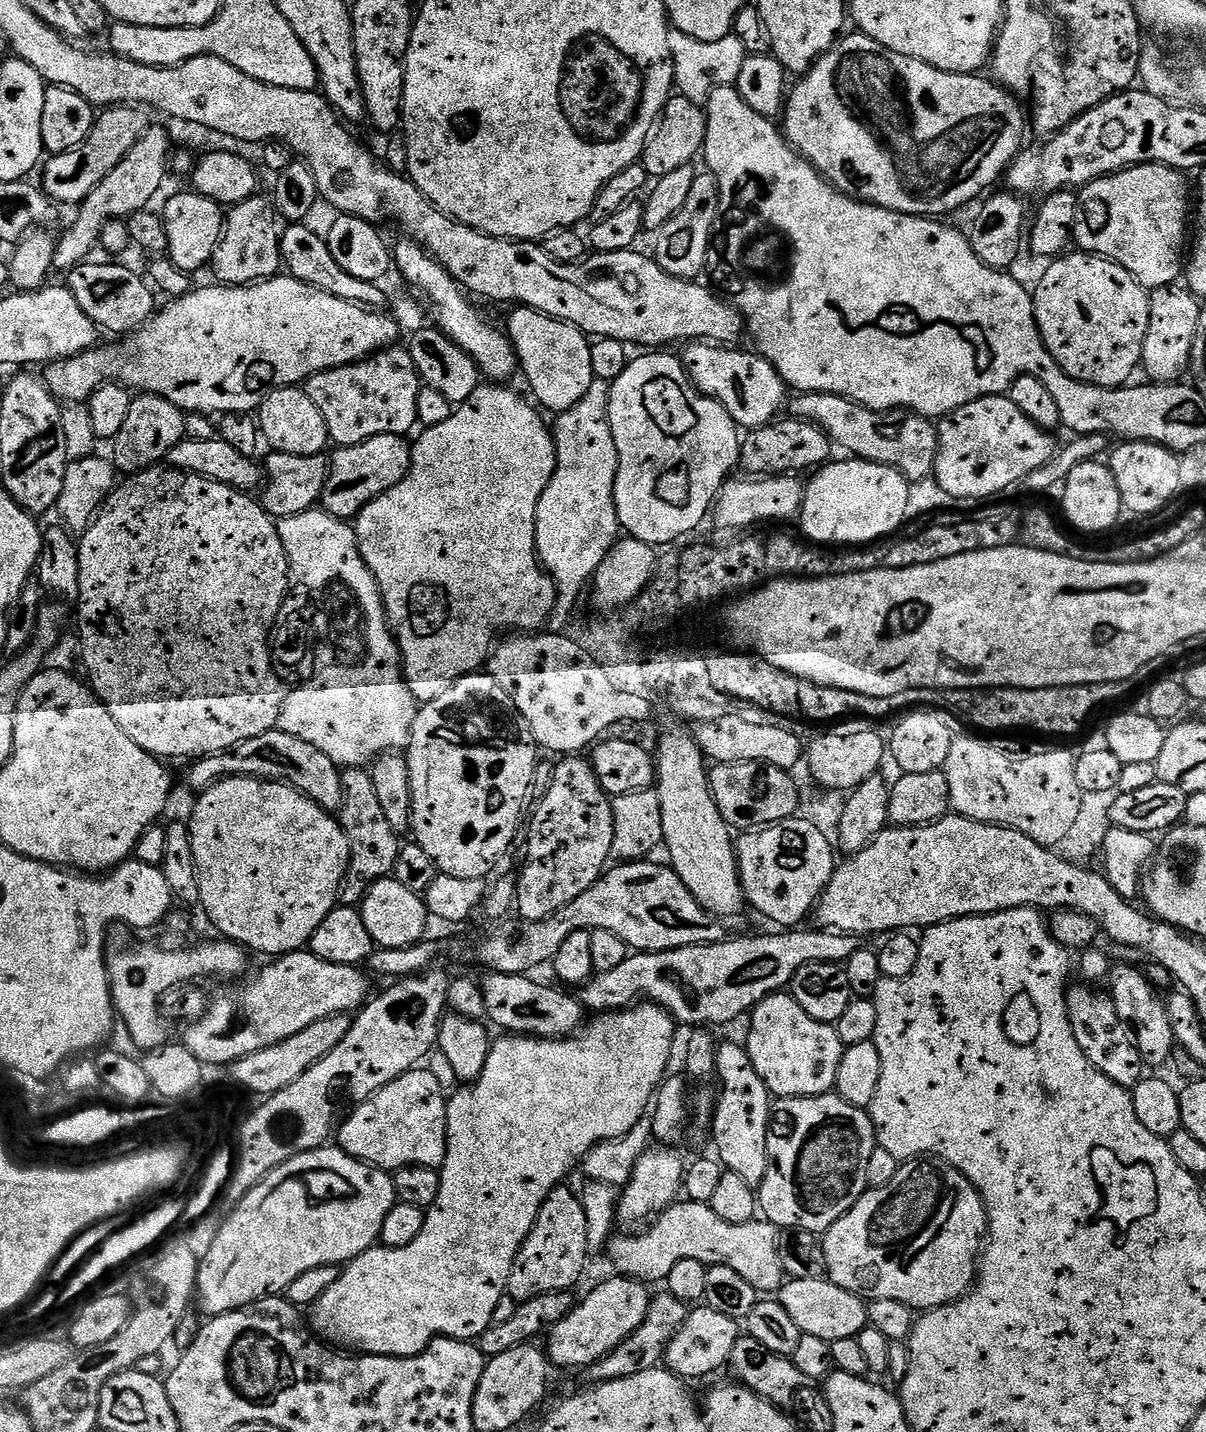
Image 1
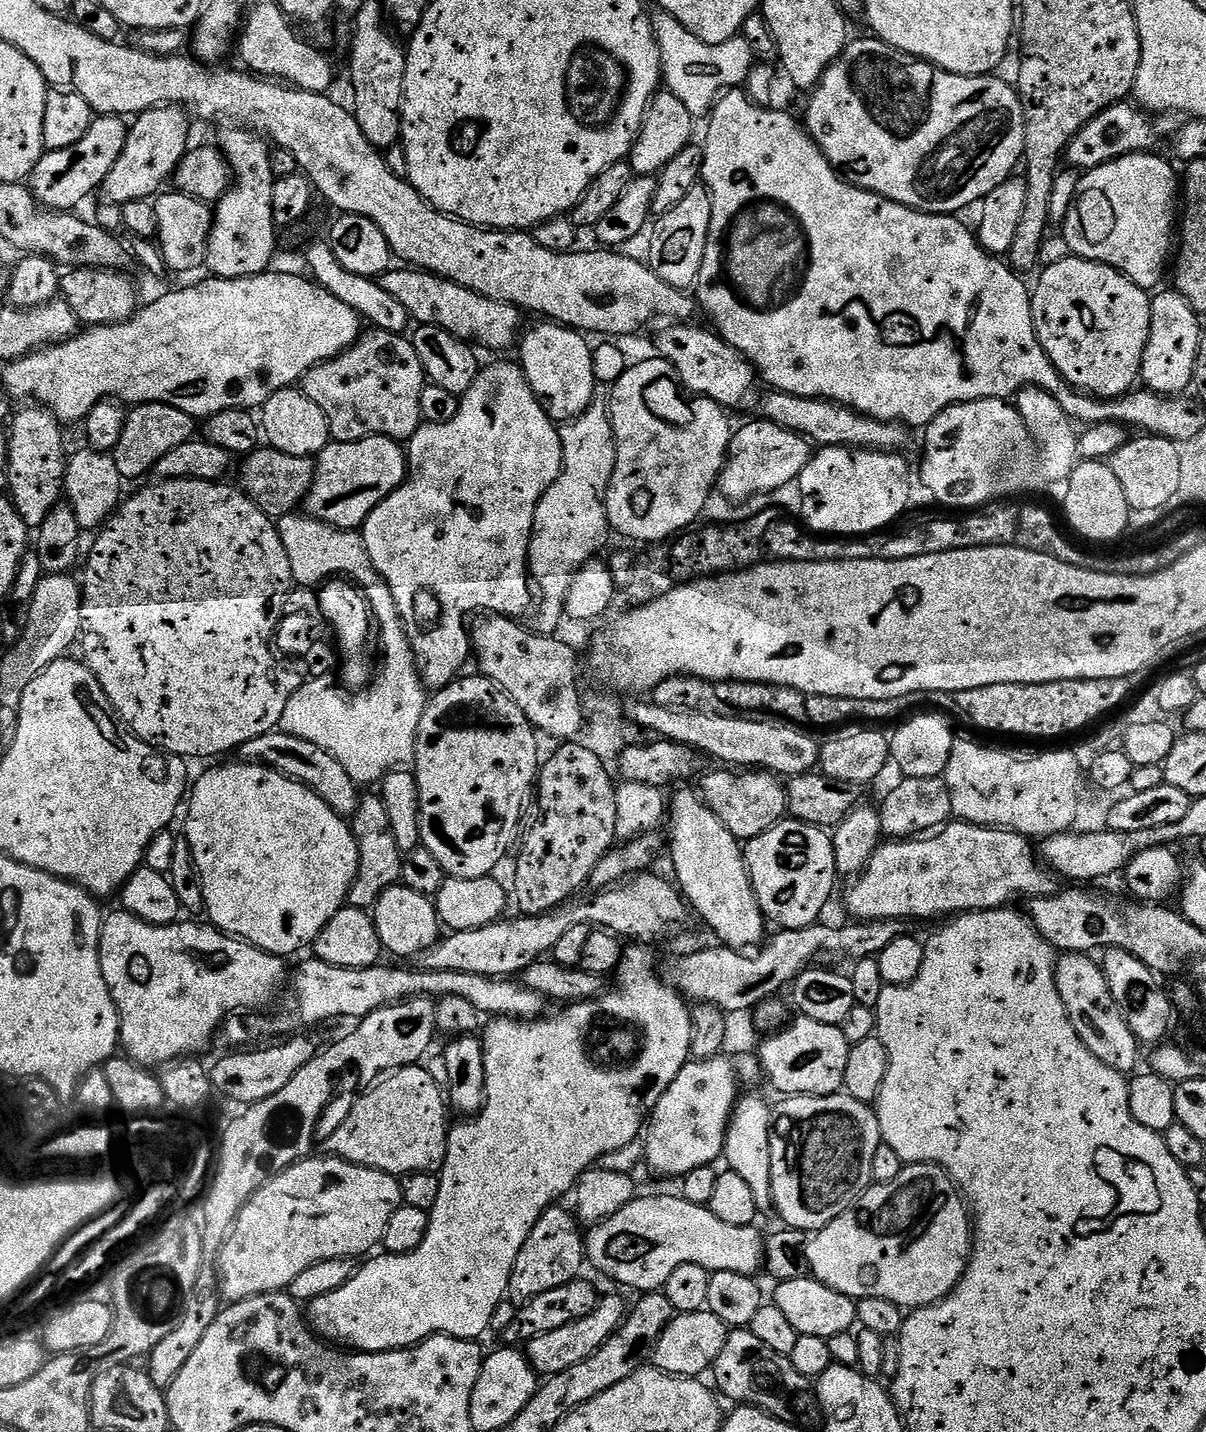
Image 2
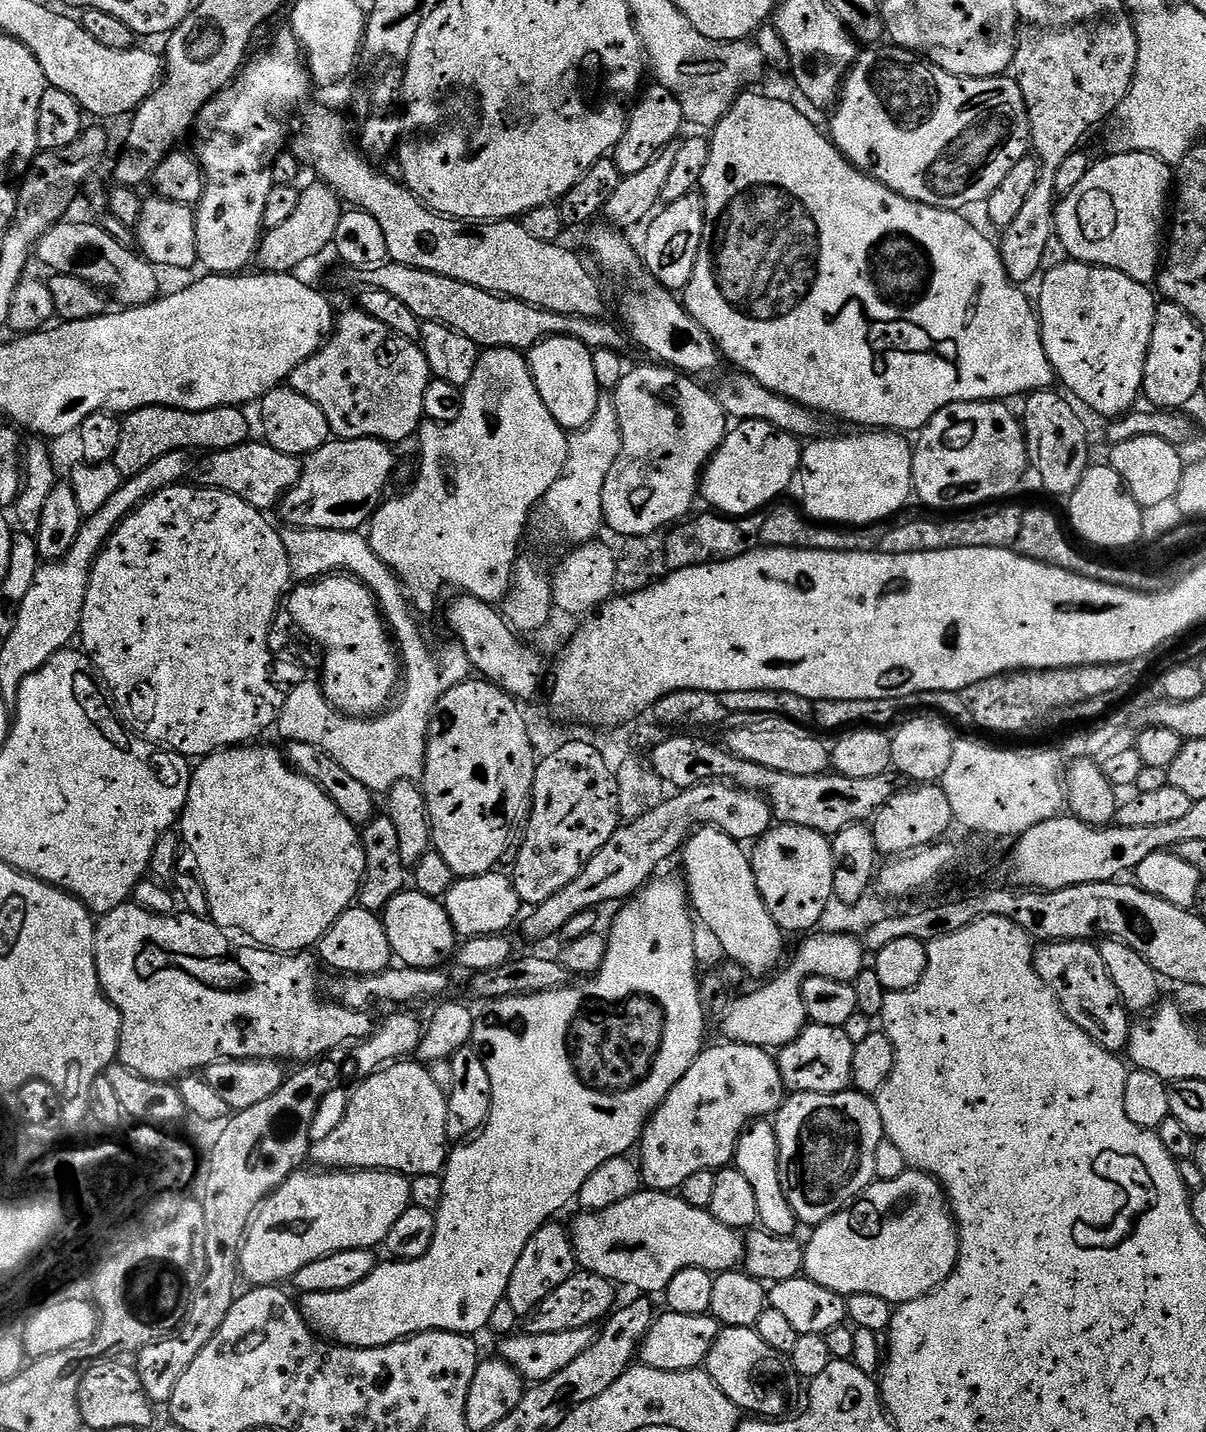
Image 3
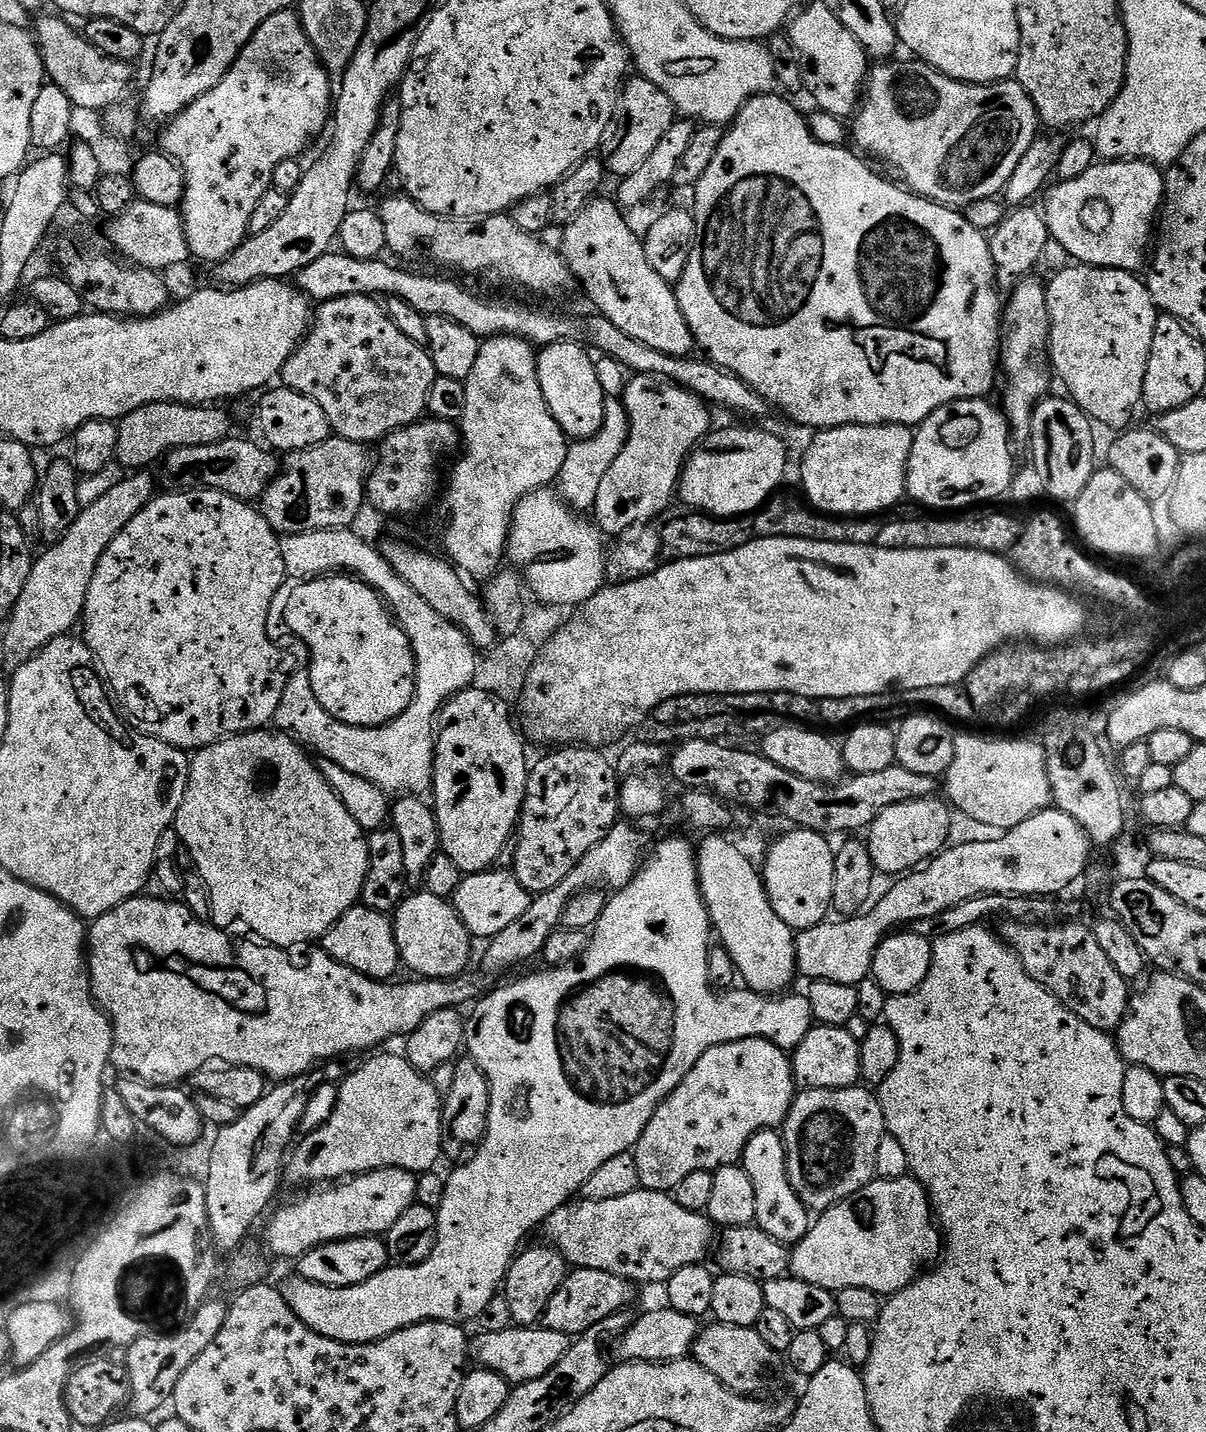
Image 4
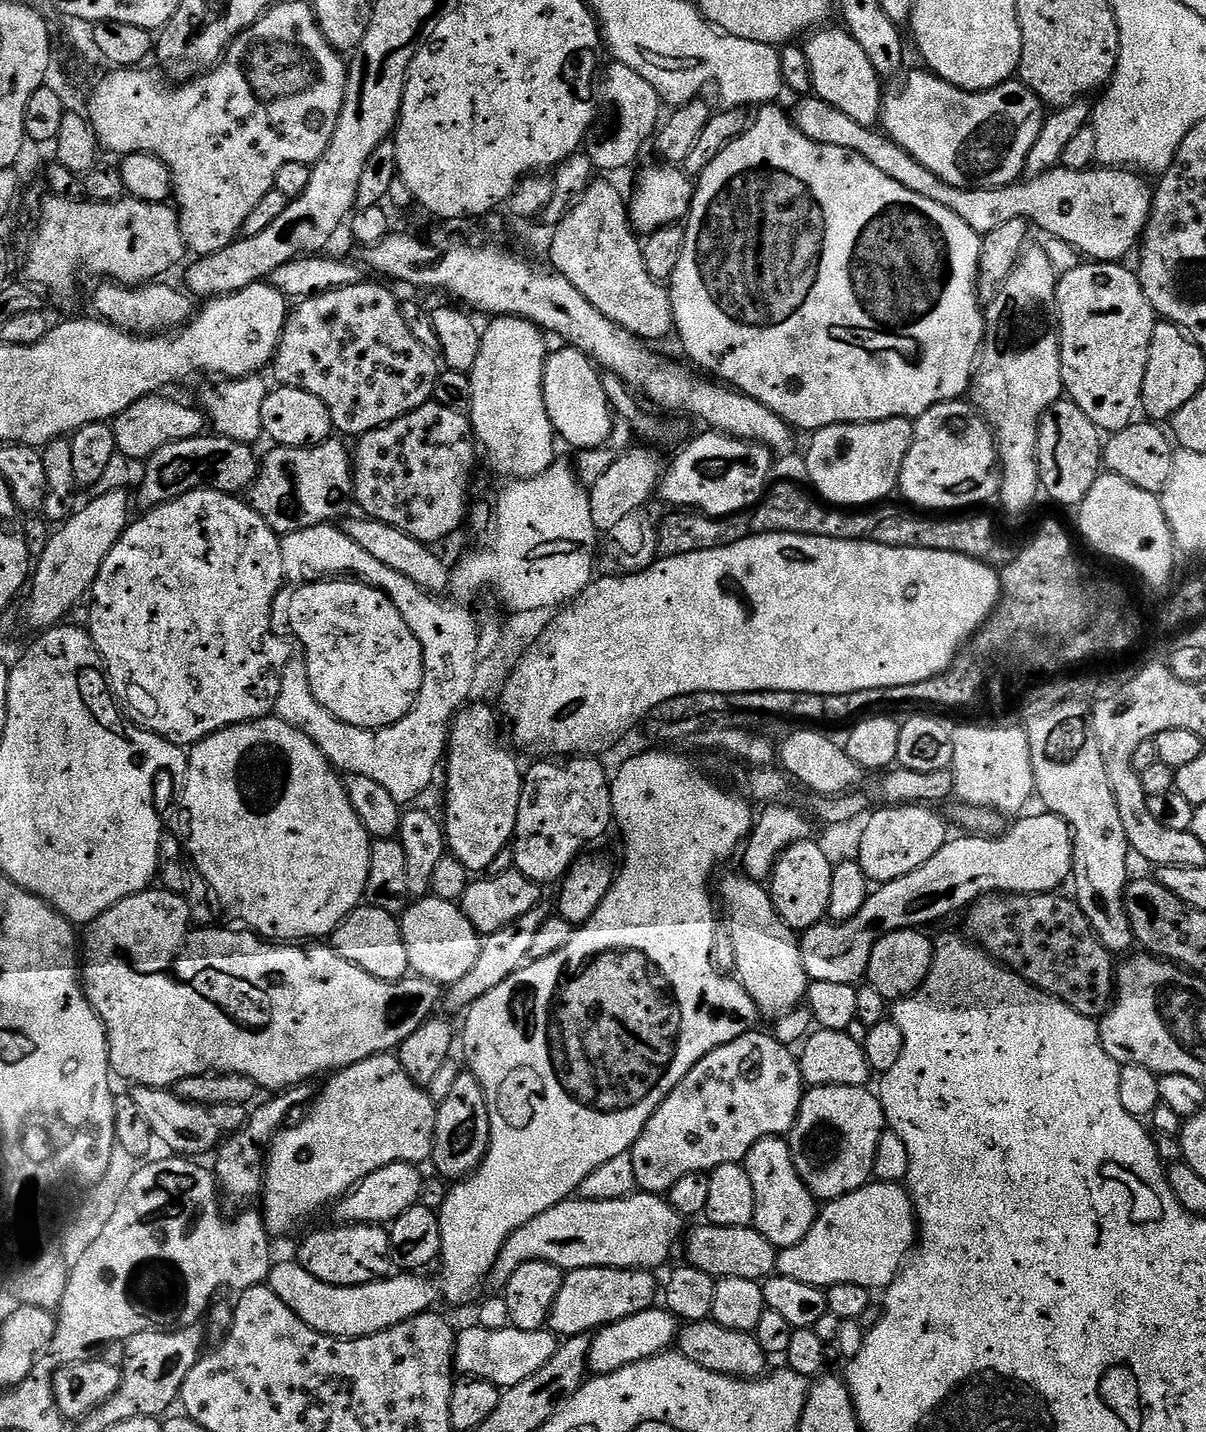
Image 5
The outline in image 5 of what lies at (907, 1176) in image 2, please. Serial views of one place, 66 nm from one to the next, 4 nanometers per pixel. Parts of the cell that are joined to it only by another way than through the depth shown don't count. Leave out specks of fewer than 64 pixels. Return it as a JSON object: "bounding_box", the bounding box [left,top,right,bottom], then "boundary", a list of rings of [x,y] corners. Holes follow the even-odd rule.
{"bounding_box":[776,1182,917,1290],"boundary":[[[869,1182],[842,1198],[827,1201],[810,1226],[810,1234],[802,1242],[777,1251],[776,1272],[825,1290],[839,1284],[886,1290],[900,1275],[917,1240],[916,1208],[907,1187],[903,1183]]]}

